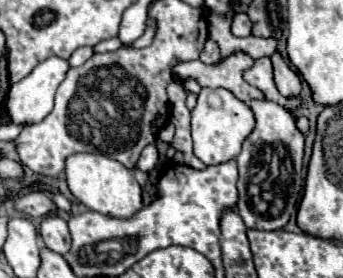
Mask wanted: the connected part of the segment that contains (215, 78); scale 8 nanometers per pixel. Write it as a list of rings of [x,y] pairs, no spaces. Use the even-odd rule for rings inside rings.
[[[234,52],[216,64],[204,64],[202,60],[188,60],[172,68],[172,78],[174,80],[194,78],[200,86],[228,88],[242,102],[250,102],[254,98],[264,98],[264,94],[256,86],[248,84],[242,78],[242,70],[246,70],[246,66],[252,66],[252,62],[254,60],[246,52]]]

